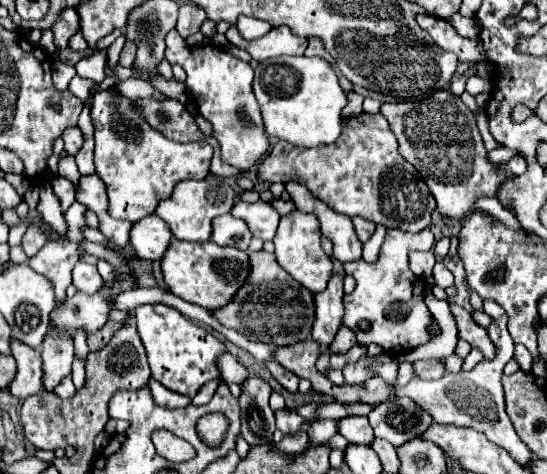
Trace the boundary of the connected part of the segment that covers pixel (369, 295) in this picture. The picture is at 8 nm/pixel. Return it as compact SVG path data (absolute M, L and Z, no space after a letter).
M388 229L386 241L380 247L380 255L376 263L366 263L364 259L358 259L343 264L344 272L354 275L356 279L354 293L344 297L344 305L346 305L344 325L356 331L360 345L376 343L384 347L384 351L388 353L402 353L428 343L430 311L424 305L424 281L414 276L408 269L408 253L428 251L432 249L432 245L434 245L434 235L430 229L424 229L420 233Z

